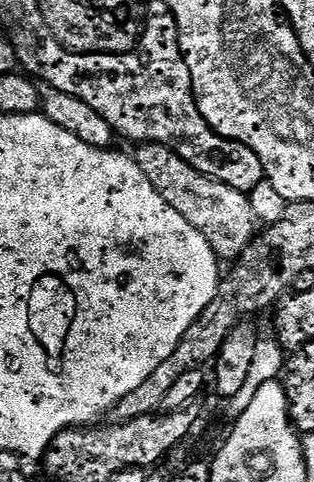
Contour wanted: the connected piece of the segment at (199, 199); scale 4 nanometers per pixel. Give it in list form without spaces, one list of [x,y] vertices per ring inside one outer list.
[[[146,142],[139,148],[136,153],[138,167],[148,180],[152,180],[156,192],[160,192],[160,196],[164,196],[164,200],[168,200],[168,204],[172,204],[172,208],[204,236],[204,240],[208,240],[219,259],[237,260],[256,237],[256,215],[249,197],[237,191],[229,181],[218,182],[202,174],[175,147],[162,142]]]

